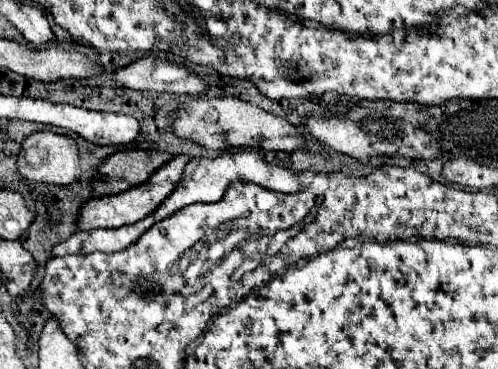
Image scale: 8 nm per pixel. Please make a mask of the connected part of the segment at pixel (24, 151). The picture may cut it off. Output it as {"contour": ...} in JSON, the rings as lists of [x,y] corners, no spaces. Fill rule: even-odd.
{"contour":[[[35,131],[21,143],[17,169],[29,181],[69,185],[69,183],[77,181],[79,175],[81,175],[75,141],[71,137],[67,137],[67,135],[59,135],[59,133],[53,133],[53,131]],[[35,157],[39,159],[39,165],[35,165]]]}

